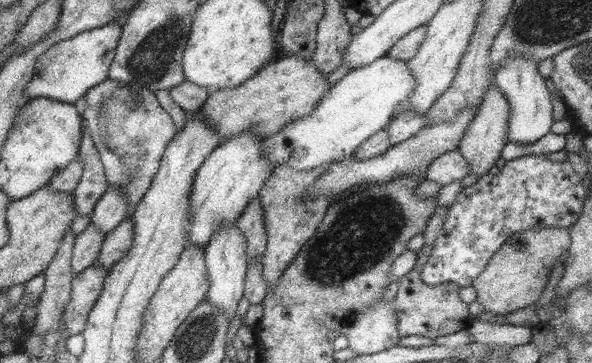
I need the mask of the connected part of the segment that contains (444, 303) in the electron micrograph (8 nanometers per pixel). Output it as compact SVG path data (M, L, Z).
M448 205L446 207L437 207L432 212L421 233L424 244L416 252L416 261L412 270L398 279L398 289L392 303L394 303L394 315L396 315L396 321L398 321L397 329L400 337L422 335L433 339L440 335L450 335L450 333L456 333L460 329L466 329L472 322L468 313L468 305L462 302L458 296L459 286L455 283L426 285L426 283L422 283L420 277L420 269L426 264L426 260L430 256L431 246L442 228L442 222L446 218L448 207Z

